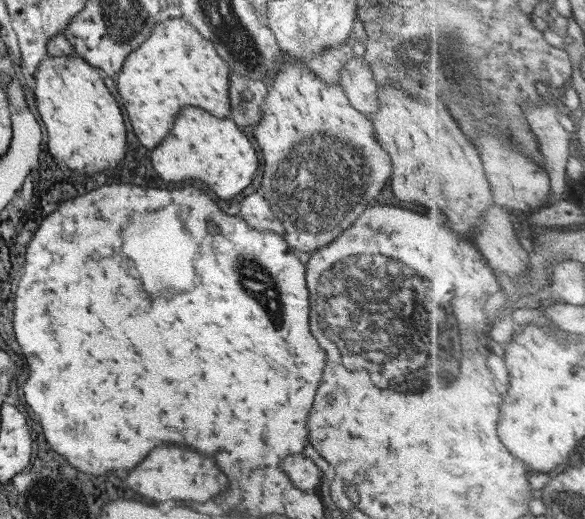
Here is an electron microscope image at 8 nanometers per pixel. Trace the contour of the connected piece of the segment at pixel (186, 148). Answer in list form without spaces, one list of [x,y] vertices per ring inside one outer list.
[[[195,107],[183,109],[175,119],[175,127],[159,147],[151,151],[151,163],[163,181],[201,181],[221,199],[239,195],[259,167],[257,149],[229,119],[217,119],[211,113]]]

